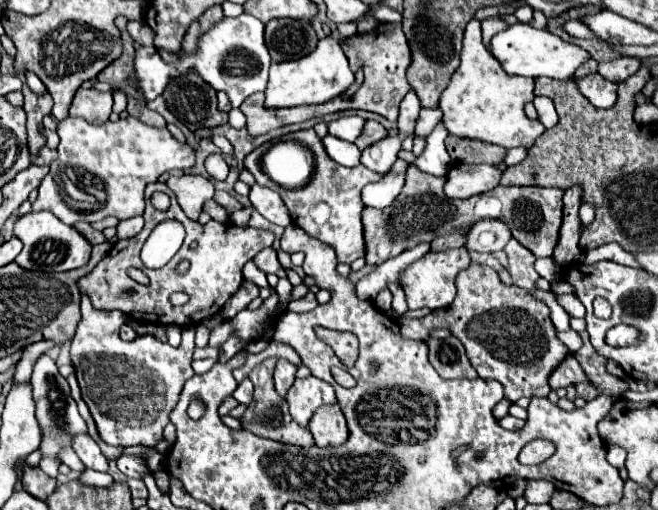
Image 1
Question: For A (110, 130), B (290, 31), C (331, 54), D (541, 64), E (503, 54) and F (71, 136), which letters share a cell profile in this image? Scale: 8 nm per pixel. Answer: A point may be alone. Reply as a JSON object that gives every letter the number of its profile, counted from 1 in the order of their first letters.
{"A":1,"B":2,"C":3,"D":4,"E":4,"F":1}

